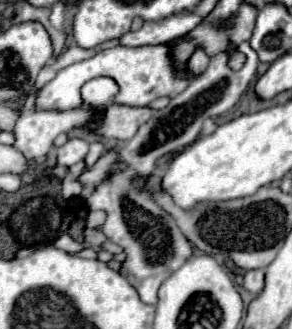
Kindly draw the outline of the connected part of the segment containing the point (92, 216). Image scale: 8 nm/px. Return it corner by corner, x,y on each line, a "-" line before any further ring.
88,211
88,215
86,215
86,227
102,229
104,223
106,223
106,213
104,211

